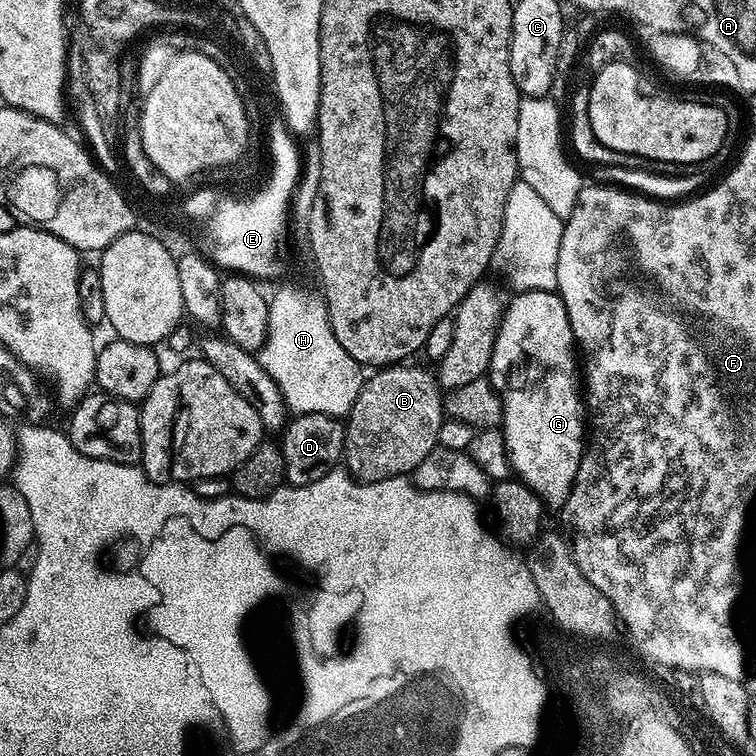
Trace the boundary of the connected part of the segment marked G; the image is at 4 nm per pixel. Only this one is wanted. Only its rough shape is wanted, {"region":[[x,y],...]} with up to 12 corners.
{"region":[[555,291],[507,301],[486,376],[511,469],[563,509],[586,451]]}

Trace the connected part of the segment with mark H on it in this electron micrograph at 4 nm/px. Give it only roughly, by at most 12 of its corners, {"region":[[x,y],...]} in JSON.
{"region":[[269,297],[258,359],[297,415],[345,417],[364,381],[323,299]]}

